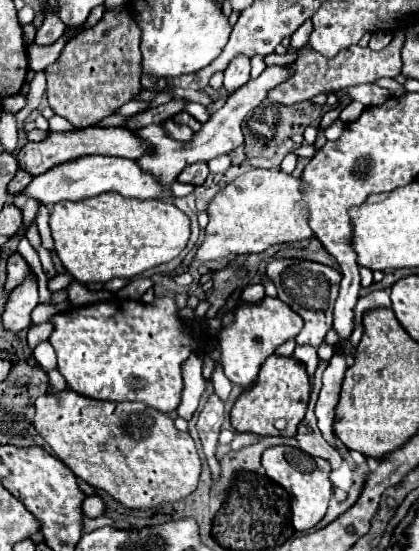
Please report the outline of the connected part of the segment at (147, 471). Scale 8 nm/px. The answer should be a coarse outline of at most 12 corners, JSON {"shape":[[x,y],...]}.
{"shape":[[66,388],[34,428],[126,508],[192,494],[192,436],[146,404]]}

